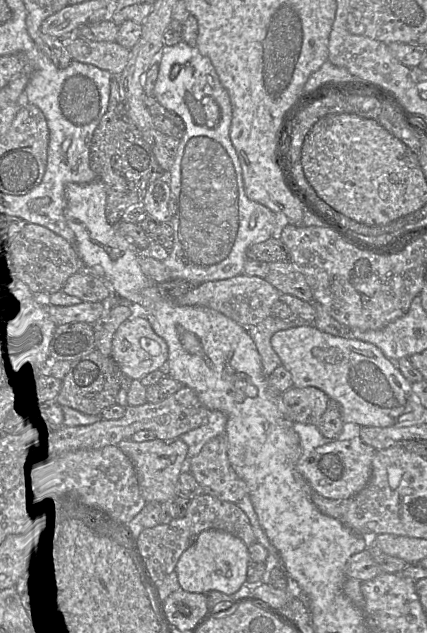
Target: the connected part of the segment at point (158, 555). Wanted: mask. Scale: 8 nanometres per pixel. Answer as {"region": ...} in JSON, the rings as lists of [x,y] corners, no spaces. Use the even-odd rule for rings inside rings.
{"region":[[[202,494],[190,501],[183,518],[173,519],[169,524],[158,524],[144,528],[137,539],[138,549],[145,560],[147,569],[155,582],[162,582],[175,571],[177,562],[185,550],[206,530],[217,529],[239,537],[246,546],[257,542],[248,516],[232,502],[220,500],[209,494]]]}

